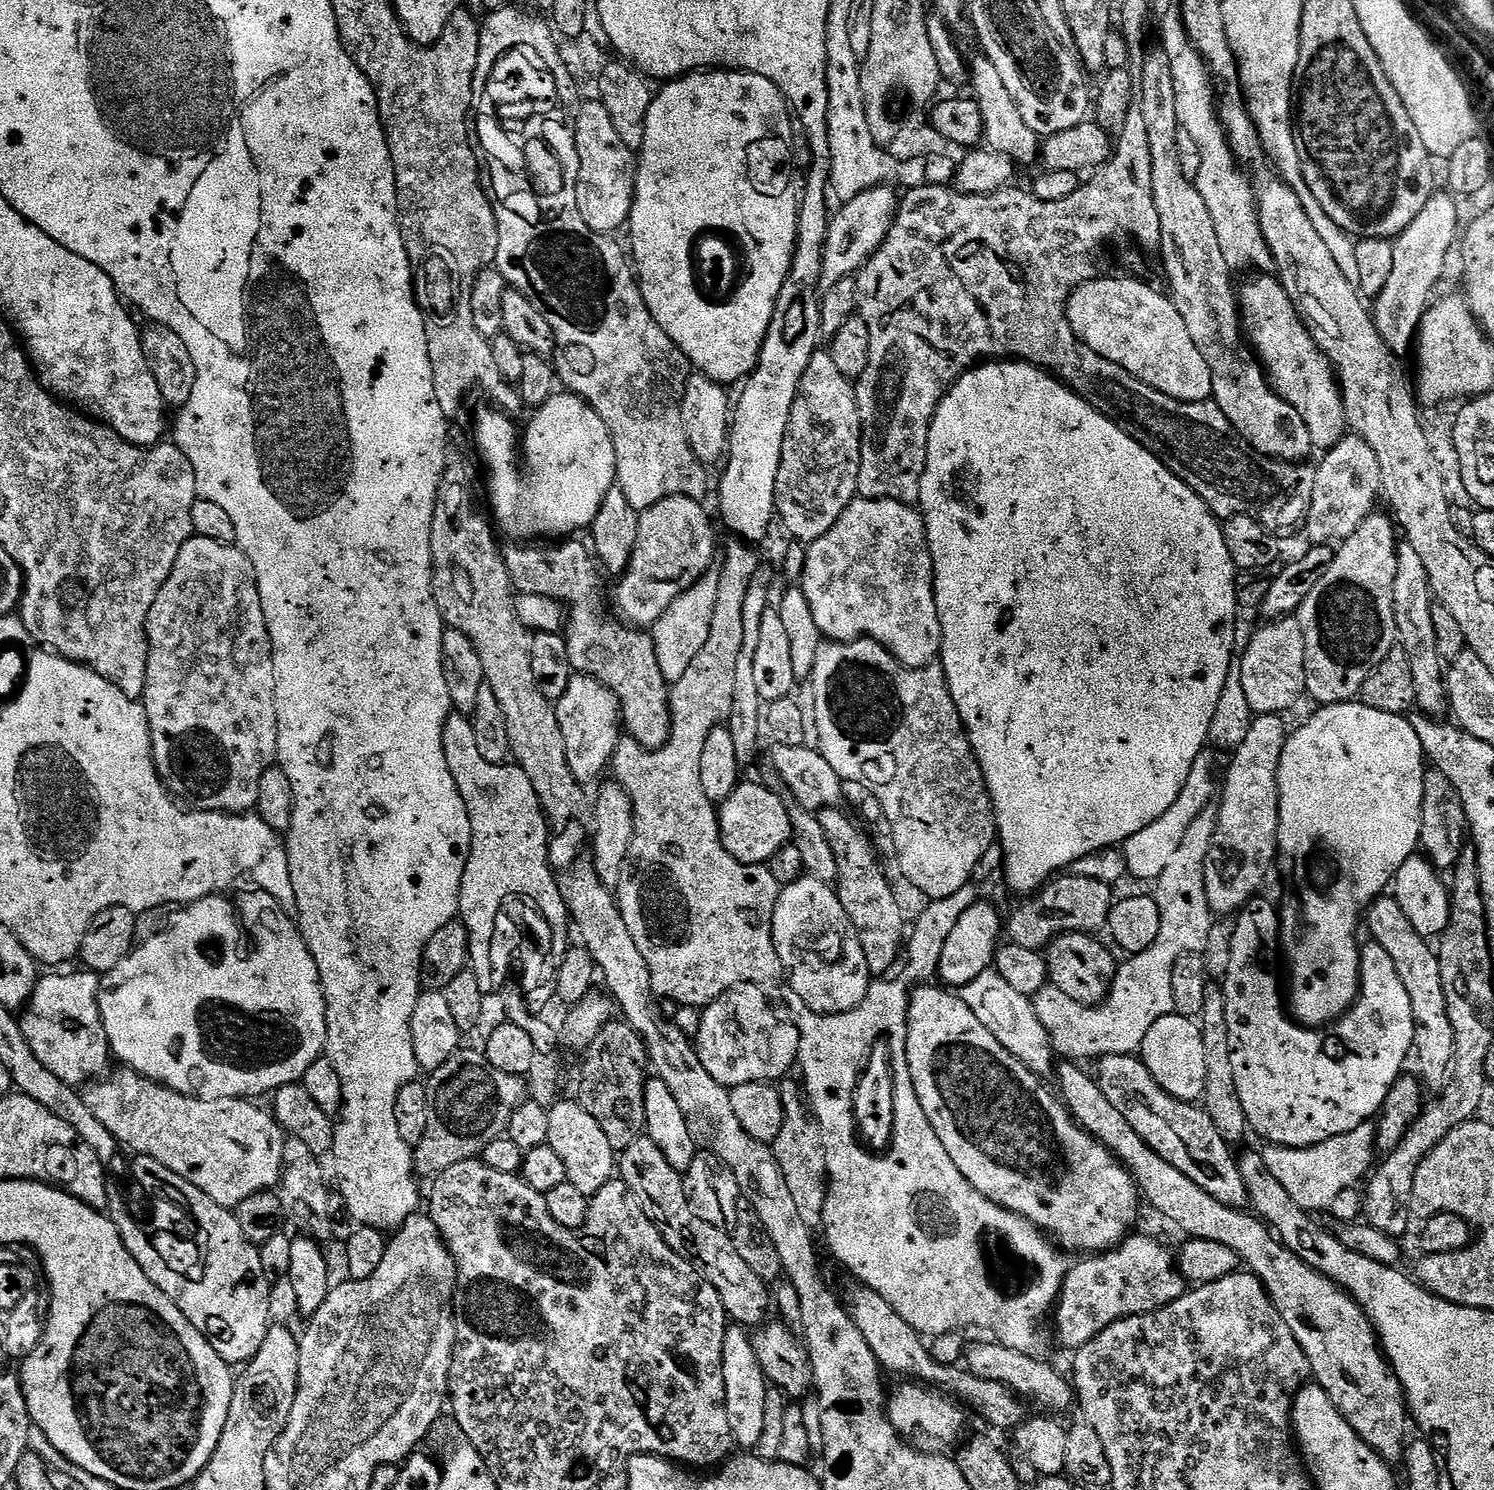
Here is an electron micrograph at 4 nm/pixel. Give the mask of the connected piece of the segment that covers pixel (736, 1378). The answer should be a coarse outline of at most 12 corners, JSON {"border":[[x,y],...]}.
{"border":[[724,1335],[722,1378],[733,1441],[755,1450],[770,1385],[752,1336]]}

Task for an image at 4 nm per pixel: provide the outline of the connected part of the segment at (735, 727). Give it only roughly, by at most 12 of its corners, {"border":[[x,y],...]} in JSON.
{"border":[[757,574],[742,606],[743,642],[726,726],[742,768],[758,754],[764,701],[754,659],[773,577]]}

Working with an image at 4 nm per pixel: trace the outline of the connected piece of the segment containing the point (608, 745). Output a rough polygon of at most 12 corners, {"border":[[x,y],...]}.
{"border":[[573,675],[555,701],[579,784],[609,771],[622,738],[618,698]]}

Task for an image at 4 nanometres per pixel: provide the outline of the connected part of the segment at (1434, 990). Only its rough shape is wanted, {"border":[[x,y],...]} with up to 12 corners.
{"border":[[1398,906],[1368,908],[1414,1010],[1414,1060],[1443,1089],[1456,1054],[1435,947]]}

